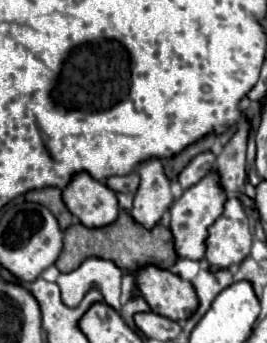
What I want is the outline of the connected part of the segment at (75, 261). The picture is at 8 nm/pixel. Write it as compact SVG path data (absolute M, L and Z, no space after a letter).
M123 212L115 224L109 224L105 228L87 228L79 222L71 224L65 230L63 244L65 244L63 252L55 262L59 272L71 272L71 270L79 268L87 258L111 260L117 268L127 270L131 274L137 270L143 270L147 266L157 266L161 270L169 270L175 264L175 248L173 248L173 240L171 240L171 230L161 224L157 224L153 230L145 230L139 224L135 224L131 216L127 216Z

